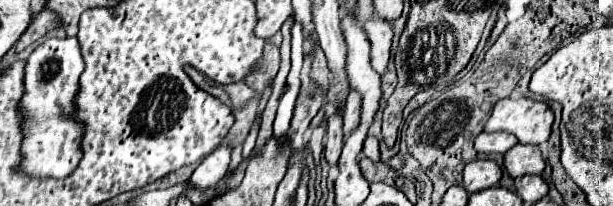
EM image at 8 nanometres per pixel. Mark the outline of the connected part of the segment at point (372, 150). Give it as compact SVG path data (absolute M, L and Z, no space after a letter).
M369 136L367 140L365 140L365 146L363 146L363 154L367 156L367 158L371 158L371 160L379 160L379 140L375 138L375 136Z

